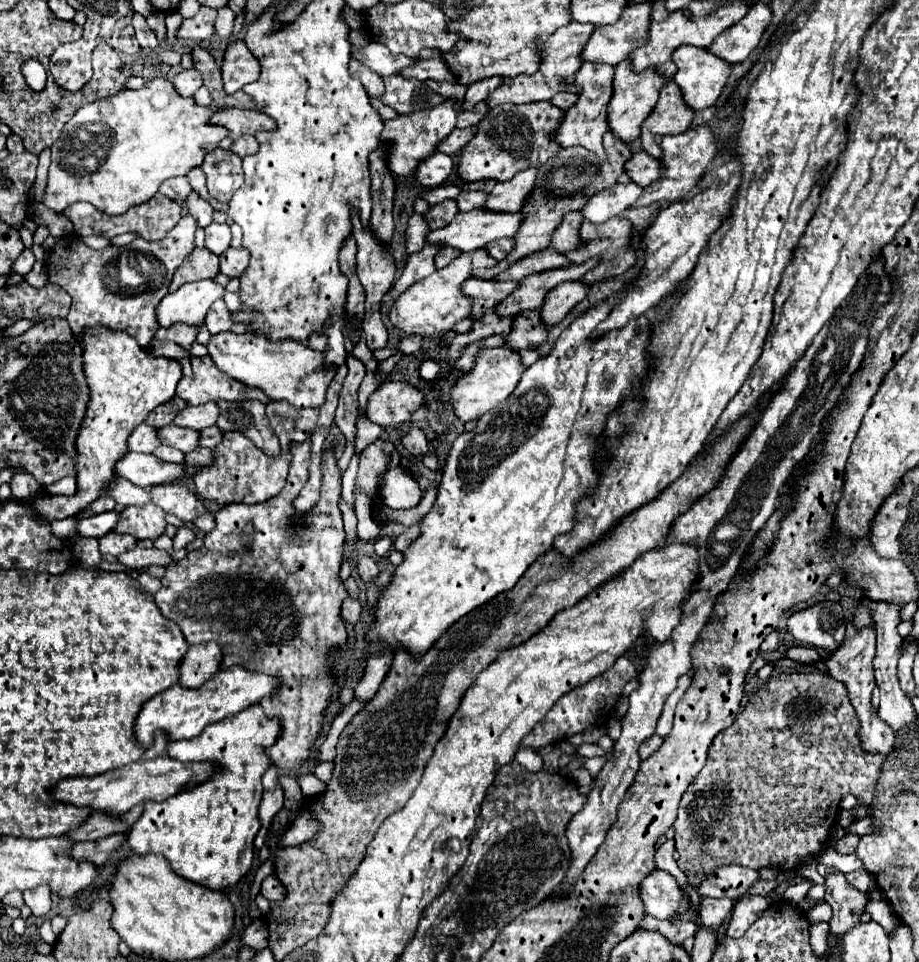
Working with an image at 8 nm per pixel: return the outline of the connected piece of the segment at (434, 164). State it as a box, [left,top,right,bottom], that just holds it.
[416,153,454,187]

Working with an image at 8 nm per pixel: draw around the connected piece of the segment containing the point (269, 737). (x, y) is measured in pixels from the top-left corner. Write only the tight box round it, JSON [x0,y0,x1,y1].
[128,705,280,891]

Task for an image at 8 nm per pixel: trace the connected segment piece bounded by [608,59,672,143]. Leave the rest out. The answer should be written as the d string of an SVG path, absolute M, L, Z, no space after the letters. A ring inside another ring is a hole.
M624 59L620 61L620 65L616 65L616 77L614 77L614 95L612 95L612 103L610 103L610 111L608 111L608 123L610 129L624 141L632 143L640 137L640 127L644 123L644 119L650 115L650 111L656 107L658 103L658 93L662 87L666 87L666 83L670 83L672 77L662 75L656 67L648 67L644 71L634 71L632 61Z

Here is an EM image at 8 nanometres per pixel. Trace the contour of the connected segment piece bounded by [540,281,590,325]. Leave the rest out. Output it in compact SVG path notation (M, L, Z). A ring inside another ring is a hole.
M566 281L560 283L560 287L554 287L548 293L548 299L544 303L544 307L540 309L540 313L544 315L544 323L548 325L556 325L560 323L570 309L574 309L590 291L590 285L584 281Z

